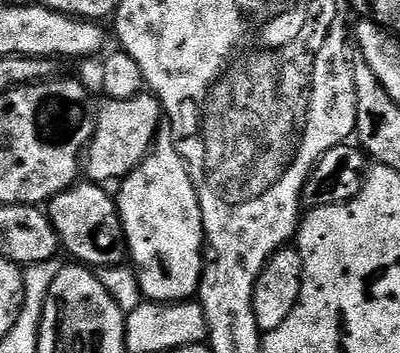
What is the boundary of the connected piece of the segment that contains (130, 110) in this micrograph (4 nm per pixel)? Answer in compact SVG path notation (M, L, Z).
M140 94L128 100L102 101L95 117L95 134L85 153L85 176L88 181L107 186L110 180L122 181L143 161L161 127L159 100L150 94Z

